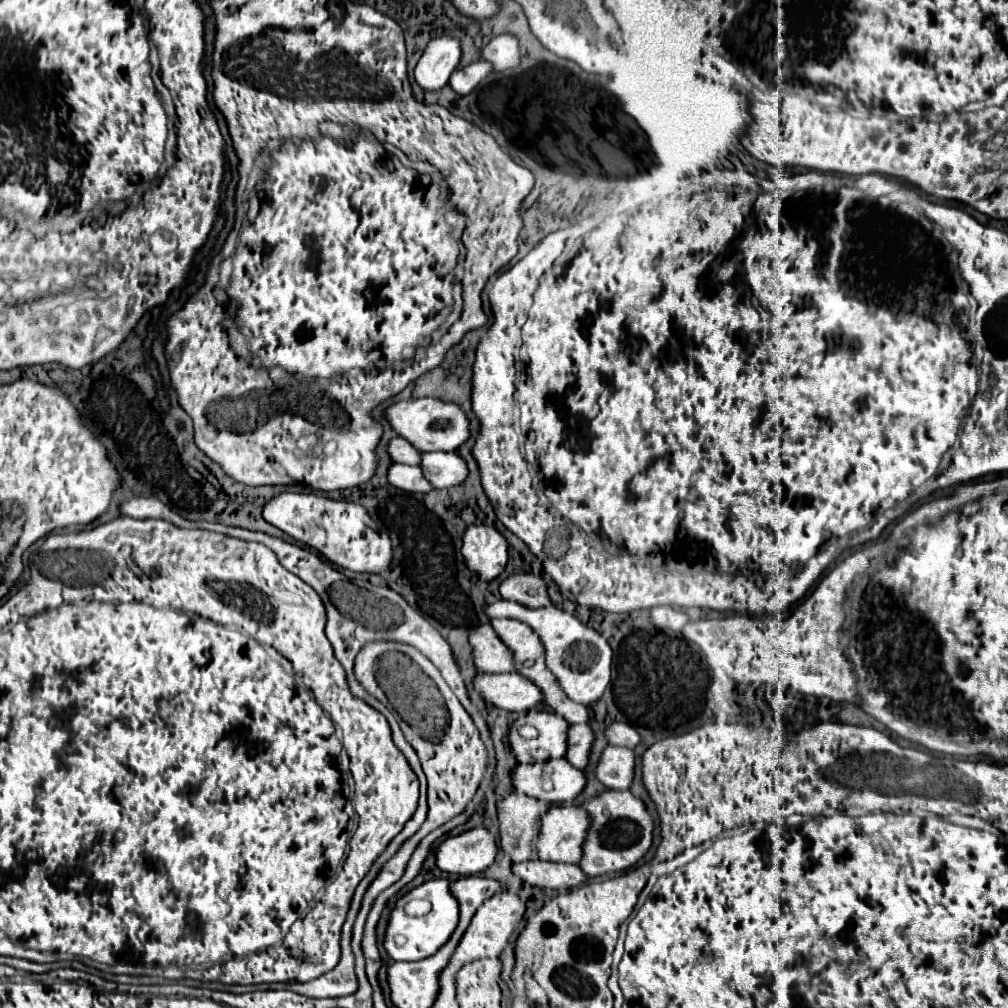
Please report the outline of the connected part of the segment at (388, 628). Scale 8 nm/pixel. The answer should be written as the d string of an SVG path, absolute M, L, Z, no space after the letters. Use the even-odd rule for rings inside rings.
M337 580L329 586L327 590L327 598L325 598L325 608L327 608L327 638L335 650L335 658L343 664L343 668L347 670L347 680L349 680L349 686L351 686L351 692L357 694L359 698L367 698L369 704L373 704L375 708L379 708L385 716L387 716L387 710L381 708L381 704L369 696L365 692L365 688L361 686L361 682L357 682L357 676L353 674L353 658L357 656L357 650L361 650L361 646L367 646L369 642L375 642L375 640L389 640L389 642L405 642L417 650L421 650L441 672L443 680L449 684L449 688L455 692L455 696L459 698L459 702L463 704L463 708L469 712L469 716L473 718L473 722L477 724L481 736L483 736L483 742L487 744L487 750L495 756L495 750L493 750L493 740L491 740L491 734L489 734L489 728L483 720L483 716L479 714L477 706L473 704L473 700L469 698L469 692L467 692L467 684L463 680L463 674L455 662L455 656L453 656L453 650L449 646L449 642L445 642L445 638L441 638L439 630L433 628L429 622L425 622L423 614L415 608L411 608L405 598L401 598L397 592L393 592L391 588L379 588L379 586L373 586L369 582L361 582L361 580ZM335 602L343 602L341 610L337 610Z

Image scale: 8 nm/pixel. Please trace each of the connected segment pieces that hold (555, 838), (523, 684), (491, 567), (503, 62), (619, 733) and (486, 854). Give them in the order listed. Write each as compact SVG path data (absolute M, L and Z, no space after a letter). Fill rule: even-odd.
M553 806L541 818L537 856L551 862L581 862L581 846L589 832L589 814L583 806Z
M517 672L479 674L475 688L487 702L509 712L527 712L543 702L539 686Z
M473 524L463 536L463 556L467 566L477 572L483 580L497 578L509 560L509 542L505 536L485 524Z
M501 34L483 48L483 58L489 60L495 70L507 70L521 64L521 44L515 34Z
M615 722L605 730L609 744L613 746L625 746L625 748L635 748L641 742L639 732L629 724L629 722Z
M487 828L447 836L437 848L437 866L449 874L473 876L487 870L497 858L495 836Z

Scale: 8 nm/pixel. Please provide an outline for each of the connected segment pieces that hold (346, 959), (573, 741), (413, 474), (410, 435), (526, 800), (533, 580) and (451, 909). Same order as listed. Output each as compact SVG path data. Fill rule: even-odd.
M351 950L343 952L341 962L331 972L313 980L315 998L333 998L333 996L349 996L357 990L355 976L355 956Z
M573 724L569 728L569 750L565 754L567 762L571 762L575 768L585 770L589 764L593 742L595 742L595 732L589 724Z
M393 464L389 468L389 482L405 492L429 492L433 486L423 476L423 470L419 466L407 466L407 464Z
M419 398L419 400L397 402L387 410L387 420L399 432L401 438L409 440L421 452L433 452L433 450L455 452L461 444L465 444L471 438L471 422L461 410L461 406L439 398Z
M513 792L497 804L501 846L511 860L527 862L537 860L533 854L533 838L537 838L537 818L549 810L551 804L525 794Z
M537 574L507 576L501 582L499 592L505 600L515 600L515 602L519 602L523 606L531 606L531 608L543 608L543 606L551 604L547 584Z
M437 878L437 880L429 880L421 886L417 886L415 890L411 890L409 894L405 894L395 910L391 912L391 920L389 920L389 928L387 928L387 936L385 936L385 948L389 952L389 956L393 960L423 960L433 956L453 934L453 930L457 928L457 918L459 918L459 906L457 906L457 898L453 898L453 890L449 890L449 886L453 884L453 880L449 878ZM413 898L425 898L433 904L431 912L425 916L409 916L405 914L405 904Z

